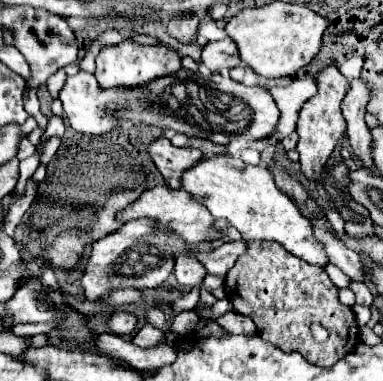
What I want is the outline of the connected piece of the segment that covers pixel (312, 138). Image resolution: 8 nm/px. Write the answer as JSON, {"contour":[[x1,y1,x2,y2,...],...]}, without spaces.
{"contour":[[328,66,318,74,318,94,314,98,306,100,300,110,300,118,298,118,298,126,296,126,300,140,298,140,296,152,300,154,300,170,310,182,320,180,320,174,322,174,330,154,334,152,338,140,346,134,346,122,342,118,340,104,348,92,348,88,350,88,350,84,340,74,340,70,336,66]]}

